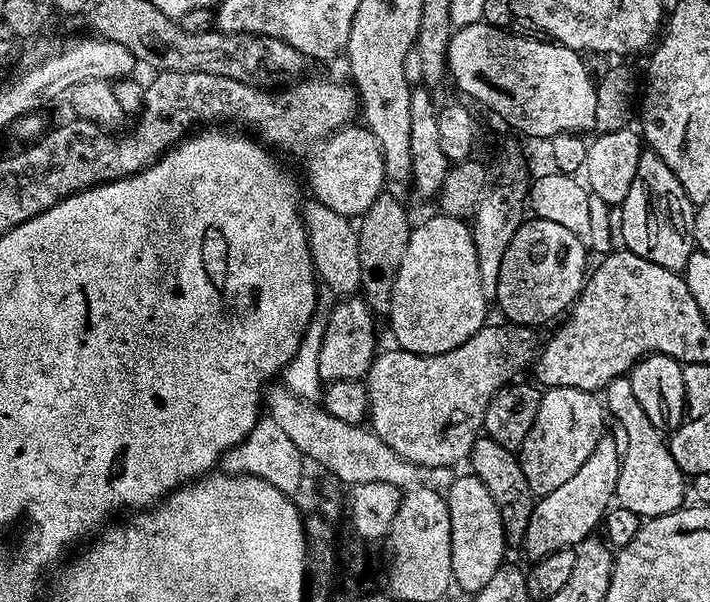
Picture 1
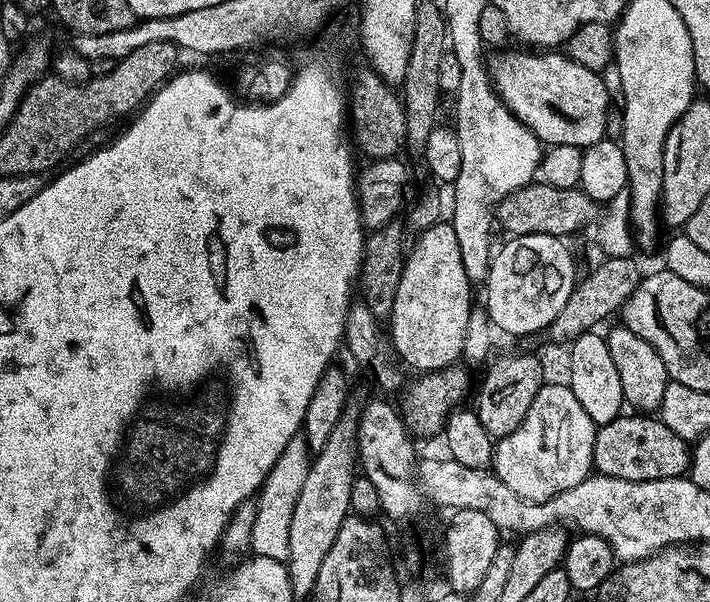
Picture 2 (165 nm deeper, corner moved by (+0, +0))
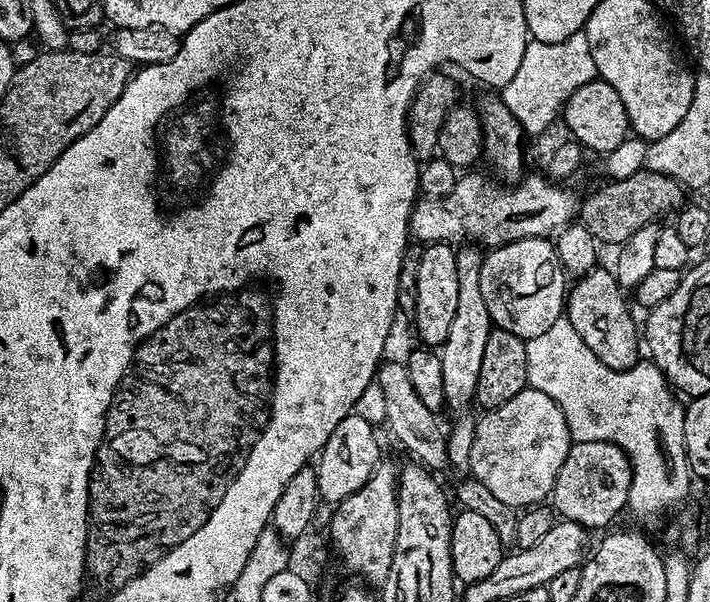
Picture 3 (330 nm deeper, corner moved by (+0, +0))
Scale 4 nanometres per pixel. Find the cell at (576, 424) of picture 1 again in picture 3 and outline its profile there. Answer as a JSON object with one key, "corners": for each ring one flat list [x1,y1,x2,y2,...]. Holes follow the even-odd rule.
{"corners":[[526,386,518,394,514,394,510,402,485,411,483,415,484,417,480,416,476,420,473,449,470,450,471,475,482,482,495,498,517,510,547,501,558,478,558,470,562,470,562,462,566,462,566,454,574,443,558,402,554,402,550,394,542,394,542,390]]}

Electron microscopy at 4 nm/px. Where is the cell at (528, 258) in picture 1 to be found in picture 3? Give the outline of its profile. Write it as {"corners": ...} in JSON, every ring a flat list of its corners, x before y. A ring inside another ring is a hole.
{"corners":[[543,236,526,237,524,240,493,247,485,255,482,266,482,298,486,298,486,310,493,325,515,336,521,336,526,342,542,334,542,330,550,330,550,326,554,326,554,322,566,308,564,280,566,281,566,273,556,253,556,245,551,239]]}

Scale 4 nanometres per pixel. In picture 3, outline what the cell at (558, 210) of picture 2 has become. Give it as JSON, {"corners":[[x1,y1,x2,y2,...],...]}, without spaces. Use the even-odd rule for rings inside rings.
{"corners":[[643,168,626,179,612,180,606,184,582,202,583,223,595,240,603,245,625,244,640,228,653,223,658,218,656,216,671,209,673,212,679,211,686,202,683,185,663,171,652,168]]}

